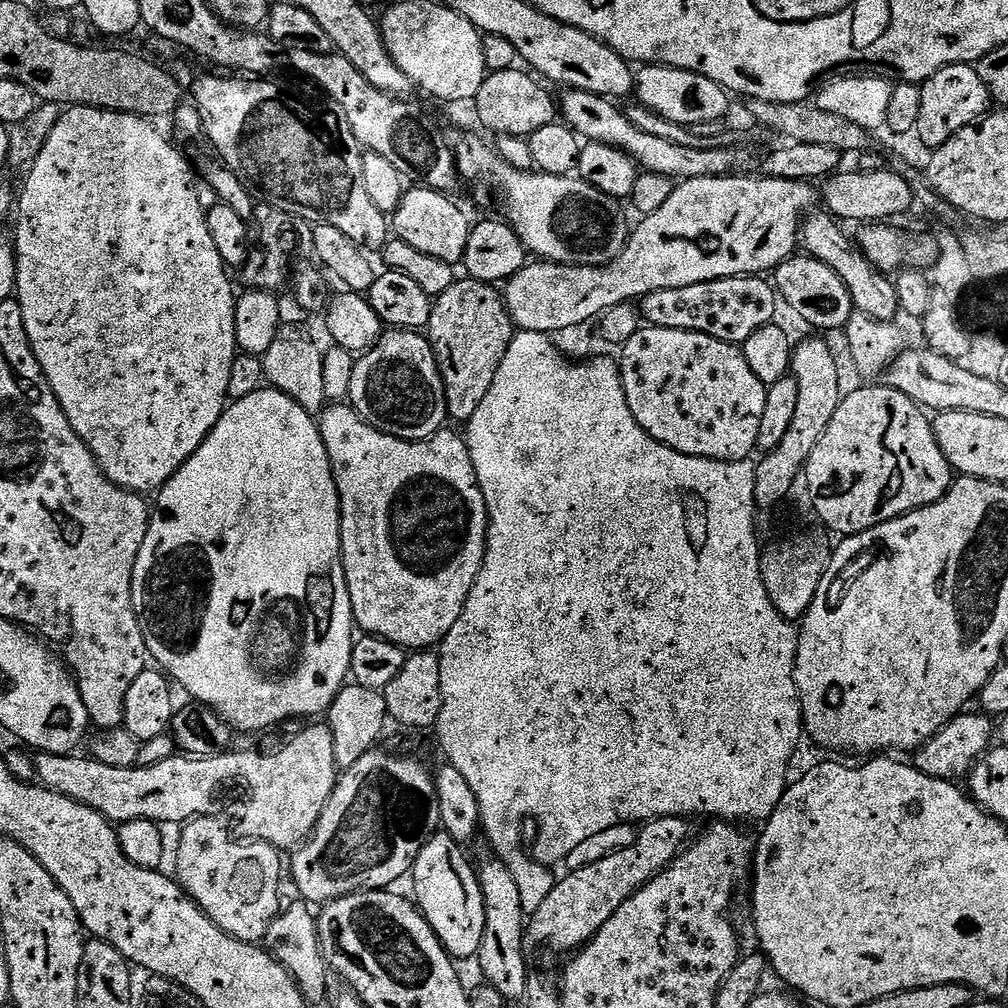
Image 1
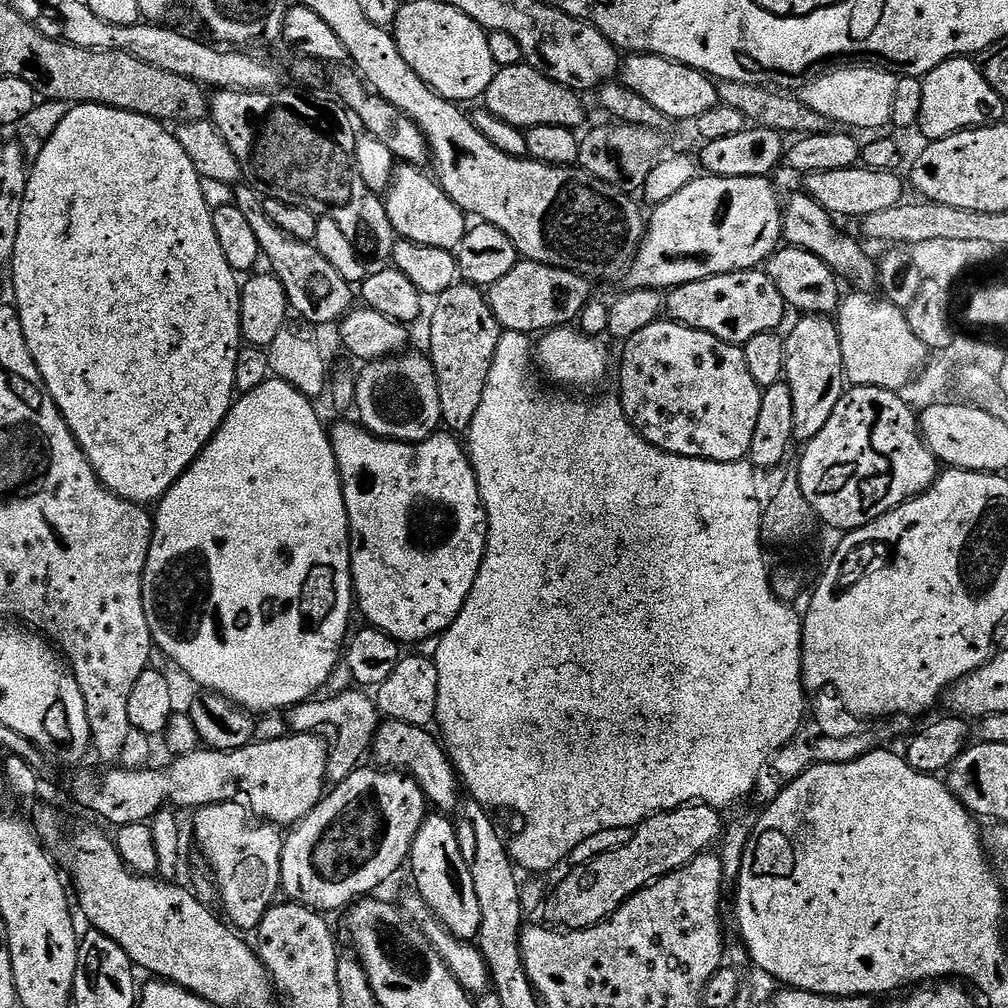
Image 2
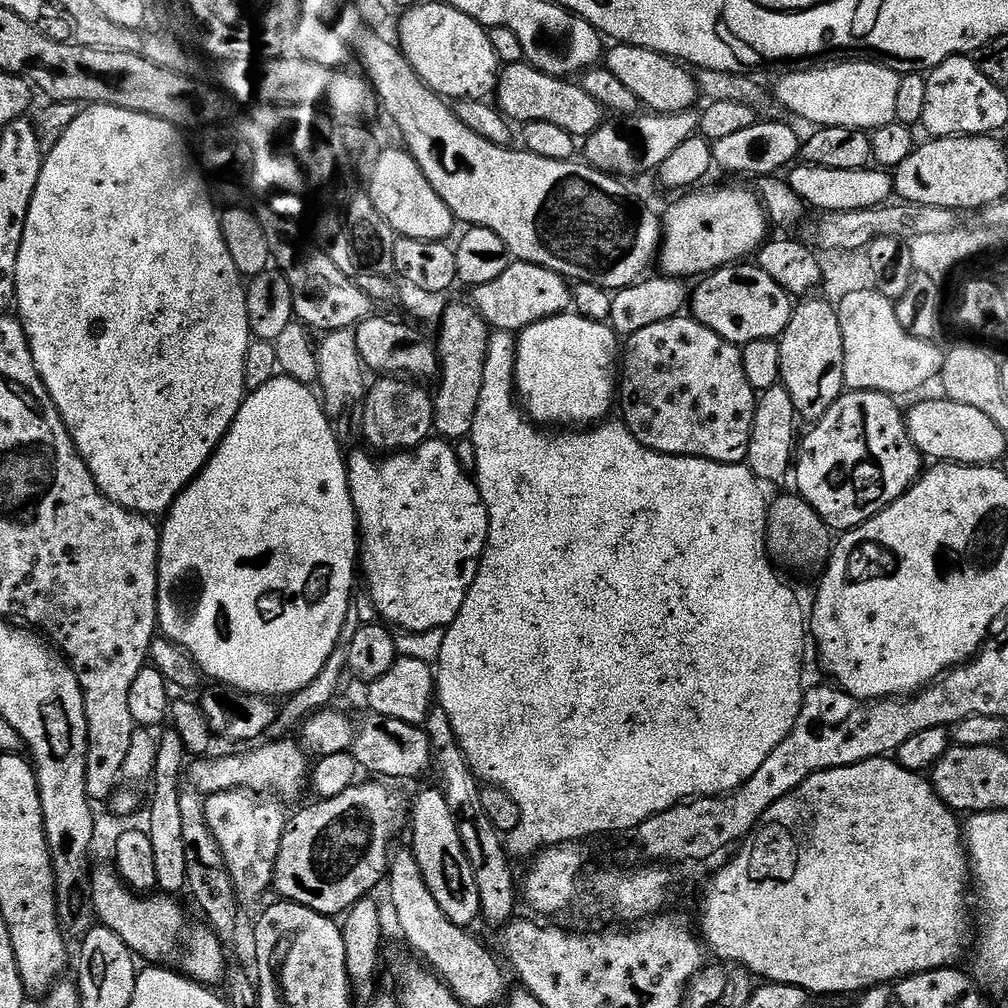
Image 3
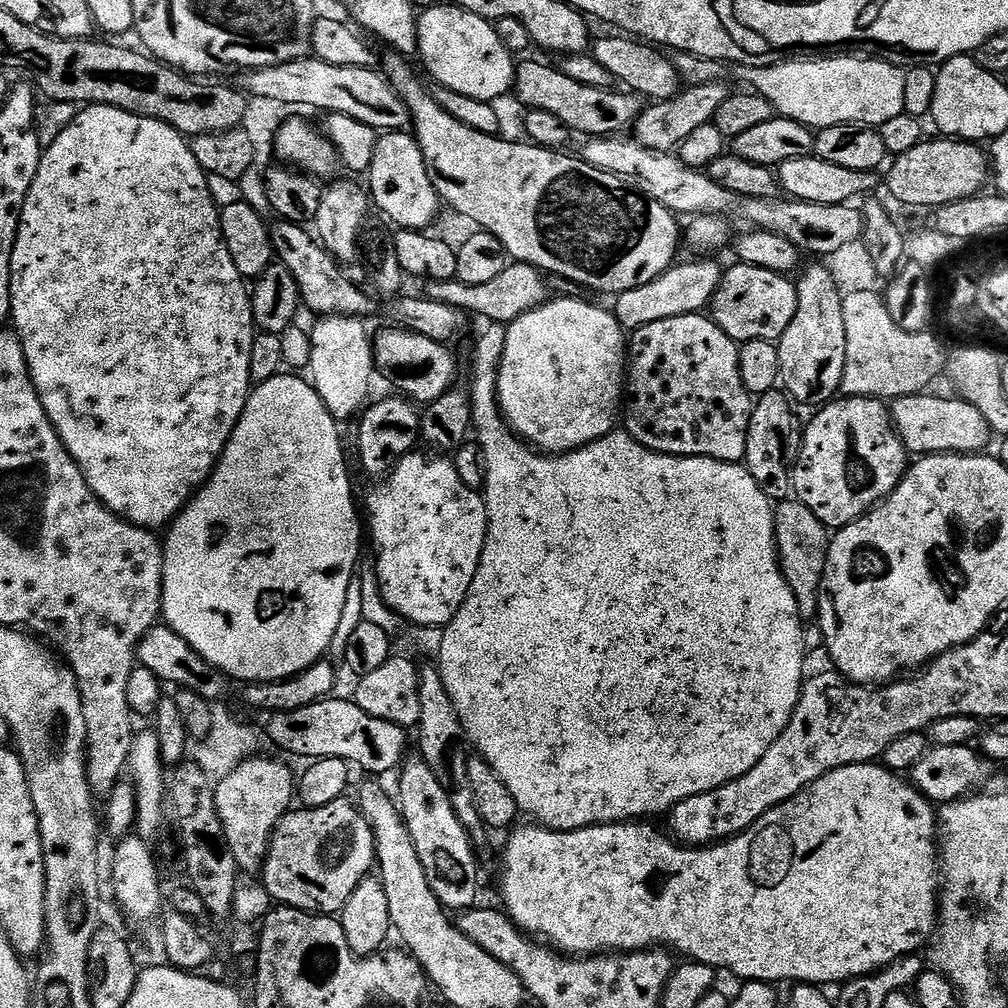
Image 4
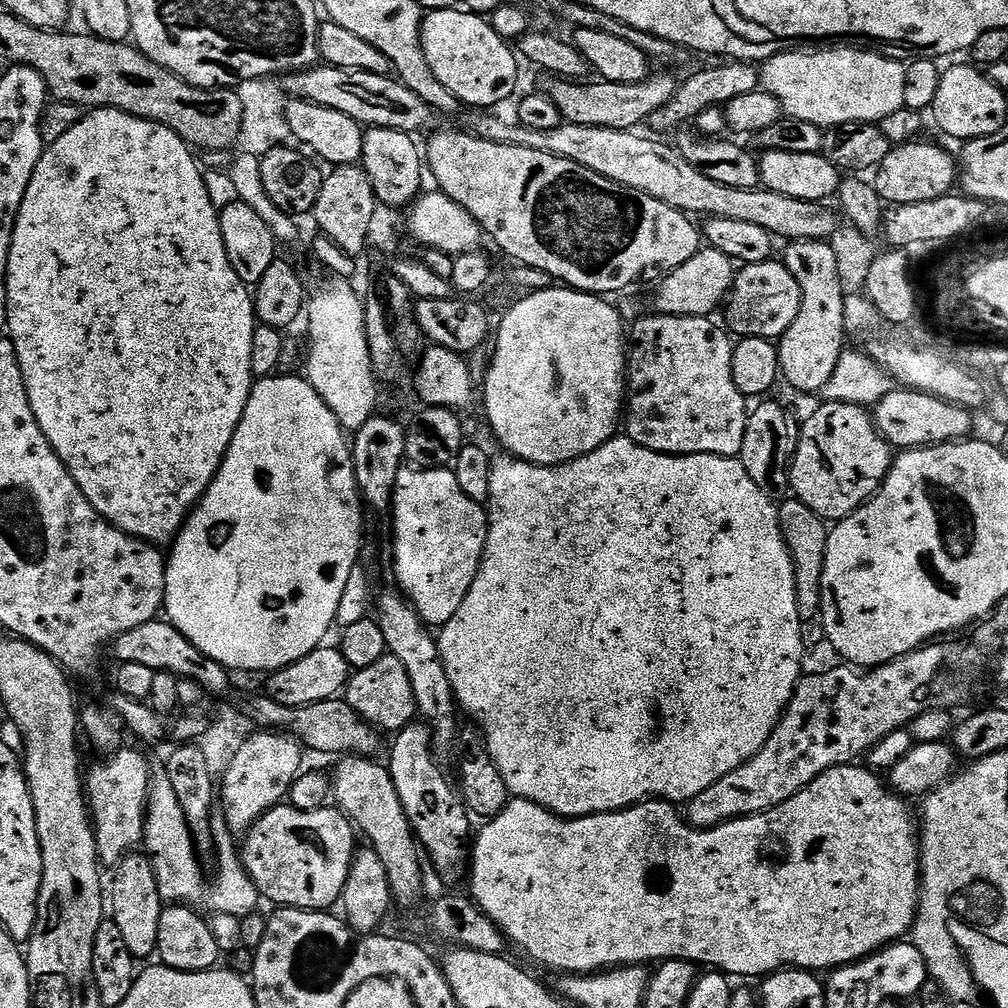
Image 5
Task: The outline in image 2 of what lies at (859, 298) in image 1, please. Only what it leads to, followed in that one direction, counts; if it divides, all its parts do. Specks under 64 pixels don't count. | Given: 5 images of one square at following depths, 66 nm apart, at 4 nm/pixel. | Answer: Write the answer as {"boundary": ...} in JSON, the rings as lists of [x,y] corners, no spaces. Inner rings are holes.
{"boundary":[[[803,190],[792,192],[782,200],[782,240],[785,245],[801,248],[826,262],[837,277],[849,276],[860,290],[872,290],[877,287],[877,261],[864,253],[865,245],[846,236],[836,224],[831,212],[827,212],[812,196]]]}

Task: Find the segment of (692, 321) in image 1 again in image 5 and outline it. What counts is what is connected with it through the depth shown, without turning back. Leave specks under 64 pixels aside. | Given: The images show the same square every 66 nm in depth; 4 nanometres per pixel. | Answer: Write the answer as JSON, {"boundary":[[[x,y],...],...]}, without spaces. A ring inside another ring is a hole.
{"boundary":[[[773,258],[757,264],[745,264],[735,273],[731,292],[726,297],[727,306],[727,327],[737,337],[749,336],[776,342],[786,330],[790,330],[790,322],[798,318],[798,310],[802,306],[802,290],[785,264]]]}

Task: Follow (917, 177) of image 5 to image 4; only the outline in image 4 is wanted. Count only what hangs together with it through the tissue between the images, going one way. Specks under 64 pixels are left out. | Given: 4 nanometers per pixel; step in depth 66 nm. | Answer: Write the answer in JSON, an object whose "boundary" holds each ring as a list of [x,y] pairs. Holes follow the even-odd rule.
{"boundary":[[[955,138],[925,139],[923,142],[897,155],[892,160],[892,169],[888,172],[888,192],[900,204],[909,204],[912,208],[930,208],[937,210],[944,204],[956,203],[962,199],[970,199],[981,191],[984,183],[990,180],[990,160],[983,147],[972,142],[965,142]]]}

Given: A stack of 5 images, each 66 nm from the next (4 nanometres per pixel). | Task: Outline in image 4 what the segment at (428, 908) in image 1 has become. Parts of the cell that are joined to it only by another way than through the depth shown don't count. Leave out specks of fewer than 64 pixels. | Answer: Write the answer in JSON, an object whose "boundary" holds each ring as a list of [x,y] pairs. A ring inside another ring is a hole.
{"boundary":[[[423,758],[415,759],[405,759],[398,772],[400,815],[410,830],[410,838],[414,838],[414,850],[418,850],[418,858],[422,858],[426,882],[430,882],[430,890],[434,890],[438,902],[448,910],[467,910],[477,903],[476,887],[480,884],[476,877],[478,857],[462,822],[458,822],[458,814],[454,814],[454,806],[448,797],[449,789],[438,782],[434,770],[426,766]]]}

